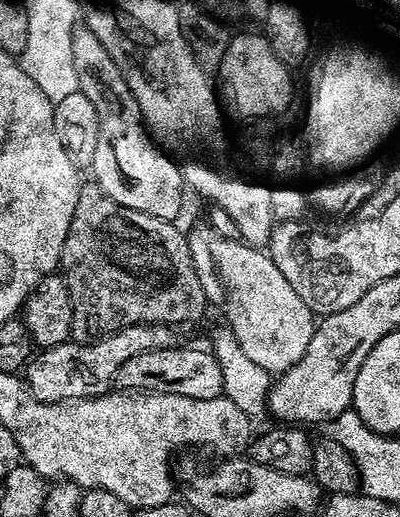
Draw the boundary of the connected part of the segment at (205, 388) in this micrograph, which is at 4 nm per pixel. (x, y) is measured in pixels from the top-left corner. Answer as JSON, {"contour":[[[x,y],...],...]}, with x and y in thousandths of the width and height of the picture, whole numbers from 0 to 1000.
{"contour":[[[443,665],[418,669],[385,681],[355,681],[355,689],[325,689],[315,704],[288,727],[320,758],[363,762],[433,762],[435,766],[475,766],[495,774],[548,770],[560,760],[555,743],[555,712],[545,712],[545,696],[528,675],[478,677],[470,669]]]}

